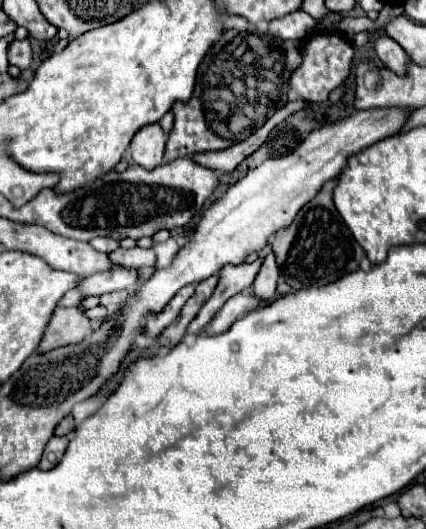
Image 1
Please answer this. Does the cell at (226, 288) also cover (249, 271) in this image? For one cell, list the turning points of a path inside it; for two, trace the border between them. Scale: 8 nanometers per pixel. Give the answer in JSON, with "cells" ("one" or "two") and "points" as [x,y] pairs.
{"cells":"one","points":[[235,275]]}

